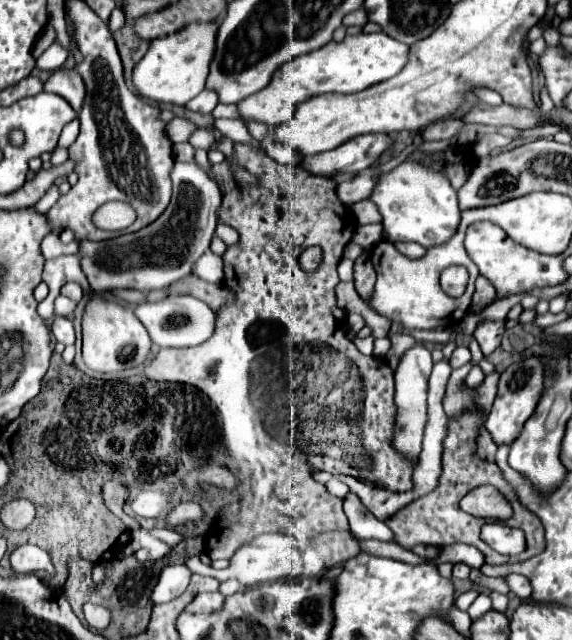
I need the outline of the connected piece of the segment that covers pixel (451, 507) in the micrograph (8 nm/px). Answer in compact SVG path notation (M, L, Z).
M469 411L465 415L461 415L459 419L455 421L449 421L449 435L445 439L445 451L443 451L443 473L439 477L439 485L435 487L435 491L431 491L429 495L425 495L423 499L403 507L401 511L397 511L391 519L389 519L389 525L391 525L391 531L395 533L395 539L399 545L403 545L405 549L413 549L415 545L423 543L423 545L453 545L453 543L467 543L467 545L473 545L477 547L483 555L485 555L485 561L489 565L501 565L501 563L507 563L511 561L511 557L507 555L501 555L497 551L493 551L487 543L481 541L479 537L479 531L485 523L489 523L487 519L479 519L479 517L473 517L465 511L461 511L459 507L459 501L475 487L481 487L481 485L493 485L495 489L501 491L501 495L505 499L509 499L511 507L513 507L513 515L503 521L505 525L509 527L519 527L523 529L525 533L525 543L527 543L527 549L517 555L517 561L525 561L533 555L539 555L545 547L545 537L543 537L543 525L539 523L539 519L535 515L531 515L529 511L523 511L523 507L519 507L519 501L515 499L515 493L511 491L511 487L507 487L507 481L501 479L501 471L497 465L489 465L489 463L483 463L481 459L475 459L475 451L477 451L477 437L479 437L479 427L483 425L483 419L477 417L475 411Z

